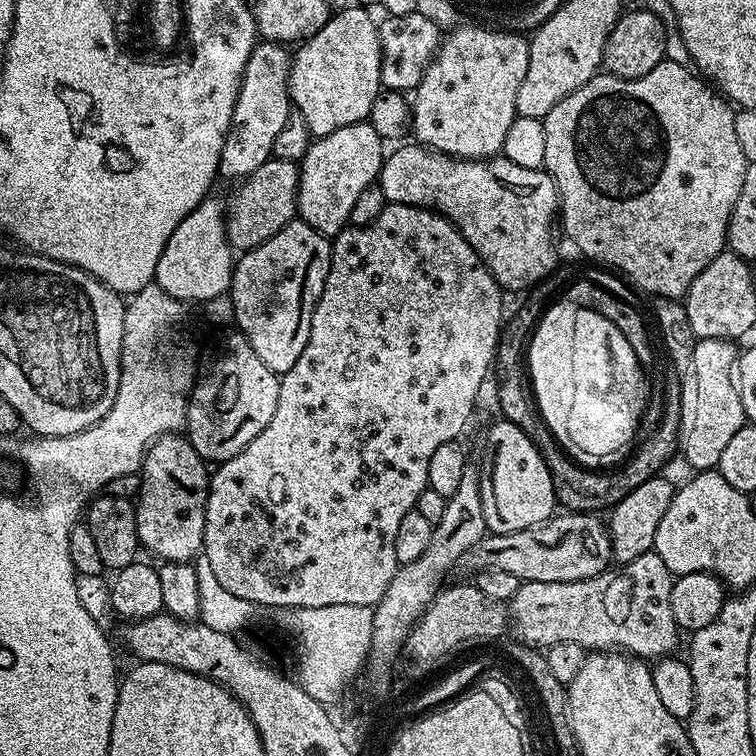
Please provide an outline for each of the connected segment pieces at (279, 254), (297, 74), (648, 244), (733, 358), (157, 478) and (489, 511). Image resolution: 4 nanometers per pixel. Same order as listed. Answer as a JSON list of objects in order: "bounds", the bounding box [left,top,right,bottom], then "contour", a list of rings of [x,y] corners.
[{"bounds":[230,218,332,374],"contour":[[[297,218],[278,234],[266,238],[257,248],[249,248],[244,256],[232,265],[232,287],[230,299],[232,302],[231,315],[236,316],[235,327],[241,336],[246,337],[254,354],[270,366],[270,370],[283,374],[302,358],[302,350],[306,350],[306,342],[310,338],[310,318],[318,306],[318,298],[326,286],[326,274],[330,274],[332,261],[332,240],[314,230],[309,224]]]},{"bounds":[288,8,381,137],"contour":[[[344,8],[337,16],[329,15],[326,26],[291,53],[288,98],[313,137],[342,130],[342,126],[365,123],[381,92],[380,29],[364,8]]]},{"bounds":[543,58,750,297],"contour":[[[666,58],[658,66],[654,66],[650,74],[642,74],[642,78],[637,80],[624,80],[611,74],[597,74],[590,82],[586,82],[586,86],[562,98],[562,102],[558,102],[558,106],[554,106],[554,110],[550,110],[550,114],[543,118],[546,136],[543,167],[554,178],[558,216],[562,224],[564,220],[564,232],[576,243],[577,250],[600,264],[609,264],[610,267],[625,272],[638,287],[652,292],[653,297],[683,297],[694,278],[698,278],[698,274],[702,274],[702,270],[706,270],[706,266],[714,262],[719,252],[725,251],[728,223],[738,202],[738,194],[742,194],[742,182],[750,170],[748,160],[742,154],[742,146],[738,146],[738,133],[734,130],[735,117],[733,105],[719,91],[709,87],[691,67],[678,66],[678,62],[670,62]]]},{"bounds":[678,339,746,470],"contour":[[[697,339],[692,345],[692,376],[696,379],[696,401],[692,404],[692,417],[687,417],[678,445],[679,455],[684,455],[692,470],[712,470],[722,458],[730,438],[745,427],[746,417],[740,401],[740,389],[734,379],[738,359],[737,345],[731,340]]]},{"bounds":[135,432,209,562],"contour":[[[167,432],[166,435],[152,441],[138,473],[140,500],[135,501],[138,538],[145,553],[153,552],[157,556],[155,559],[160,562],[188,562],[201,555],[204,546],[209,479],[209,465],[198,454],[198,450],[194,450],[187,435]]]},{"bounds":[478,418,558,534],"contour":[[[503,418],[497,421],[485,434],[484,453],[478,459],[482,514],[486,514],[489,533],[510,534],[545,524],[552,519],[558,505],[550,470],[546,470],[546,462],[534,442],[530,442],[514,422]]]}]

